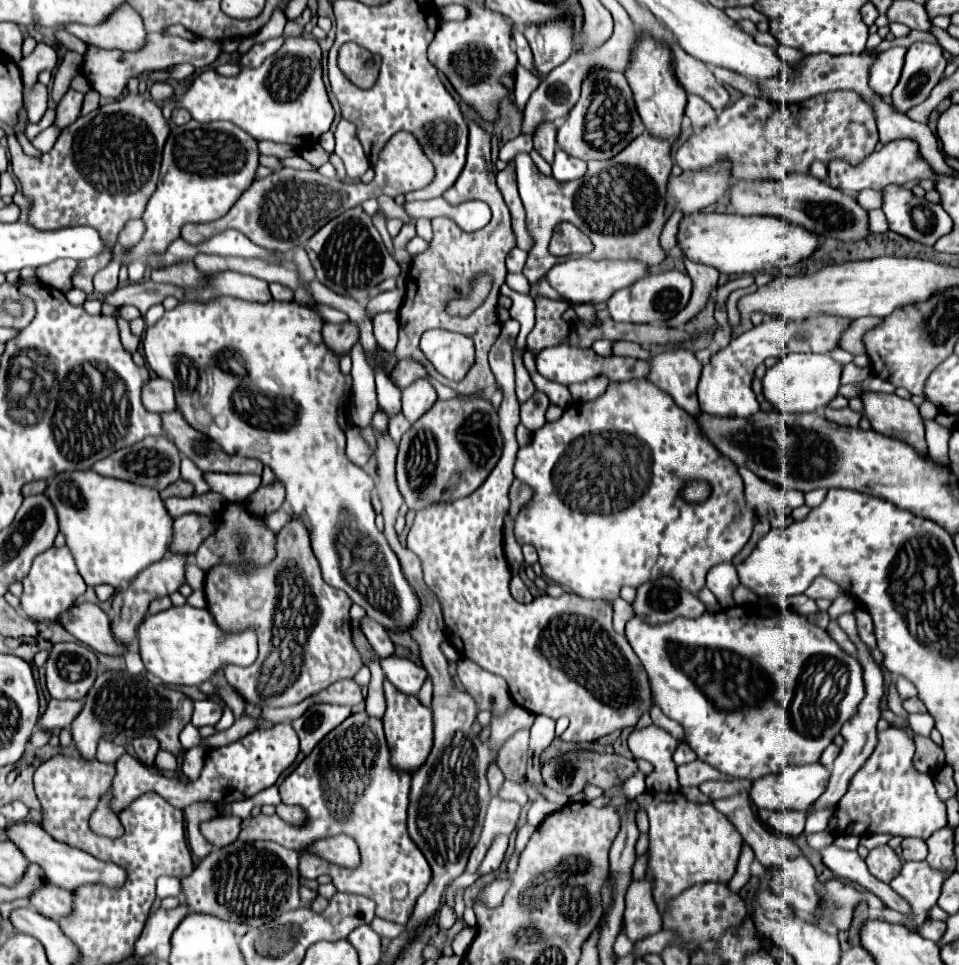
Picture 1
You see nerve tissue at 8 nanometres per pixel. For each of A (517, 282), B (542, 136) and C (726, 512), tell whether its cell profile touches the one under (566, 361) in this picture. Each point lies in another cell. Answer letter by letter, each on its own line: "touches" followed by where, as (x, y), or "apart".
A: apart
B: apart
C: touches (628, 380)

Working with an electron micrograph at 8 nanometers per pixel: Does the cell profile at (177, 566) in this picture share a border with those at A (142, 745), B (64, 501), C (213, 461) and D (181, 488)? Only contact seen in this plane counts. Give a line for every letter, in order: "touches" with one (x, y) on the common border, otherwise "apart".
A: apart
B: touches (143, 570)
C: apart
D: apart

